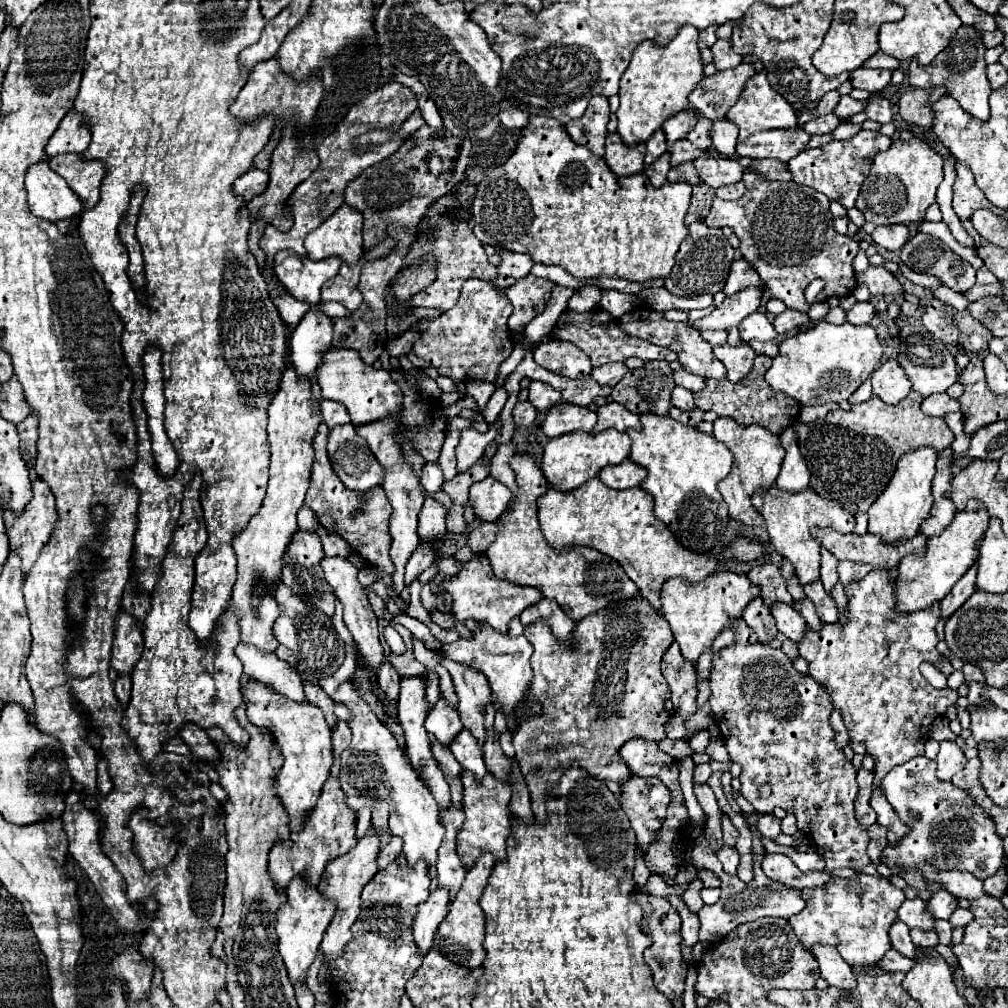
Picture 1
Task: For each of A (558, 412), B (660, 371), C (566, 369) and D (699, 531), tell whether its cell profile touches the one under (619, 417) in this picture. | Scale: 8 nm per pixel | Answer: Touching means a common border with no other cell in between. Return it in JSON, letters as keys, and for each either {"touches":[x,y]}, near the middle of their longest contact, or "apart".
{"A":{"touches":[596,421]},"B":{"touches":[626,408]},"C":"apart","D":{"touches":[635,428]}}

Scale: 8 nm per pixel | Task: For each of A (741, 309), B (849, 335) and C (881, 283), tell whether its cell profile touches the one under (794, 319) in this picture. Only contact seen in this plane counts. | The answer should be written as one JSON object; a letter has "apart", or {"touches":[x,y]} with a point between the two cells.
{"A":"apart","B":{"touches":[807,328]},"C":"apart"}

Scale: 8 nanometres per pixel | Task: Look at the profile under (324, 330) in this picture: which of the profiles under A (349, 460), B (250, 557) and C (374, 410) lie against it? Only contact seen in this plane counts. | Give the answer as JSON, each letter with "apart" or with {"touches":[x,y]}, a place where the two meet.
{"A":"apart","B":{"touches":[295,369]},"C":{"touches":[319,360]}}

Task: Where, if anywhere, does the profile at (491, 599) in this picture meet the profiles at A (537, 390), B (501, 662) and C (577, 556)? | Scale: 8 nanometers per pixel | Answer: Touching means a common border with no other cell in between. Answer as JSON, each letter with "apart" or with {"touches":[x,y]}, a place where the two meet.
{"A":"apart","B":{"touches":[495,628]},"C":{"touches":[509,580]}}

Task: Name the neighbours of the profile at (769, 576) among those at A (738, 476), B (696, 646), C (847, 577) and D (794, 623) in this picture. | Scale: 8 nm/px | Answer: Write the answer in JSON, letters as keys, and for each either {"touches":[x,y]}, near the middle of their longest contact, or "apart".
{"A":"apart","B":{"touches":[754,583]},"C":"apart","D":{"touches":[781,602]}}

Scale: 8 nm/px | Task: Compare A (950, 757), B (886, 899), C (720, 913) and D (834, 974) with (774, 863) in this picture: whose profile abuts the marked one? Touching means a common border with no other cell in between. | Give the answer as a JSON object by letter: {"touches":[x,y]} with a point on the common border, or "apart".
{"A":"apart","B":{"touches":[815,886]},"C":{"touches":[775,880]},"D":"apart"}

